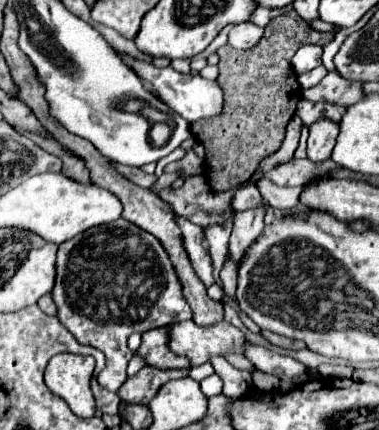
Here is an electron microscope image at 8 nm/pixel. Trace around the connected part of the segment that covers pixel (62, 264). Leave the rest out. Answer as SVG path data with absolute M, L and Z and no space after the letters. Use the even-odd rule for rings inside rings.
M126 219L98 225L58 247L56 285L52 289L52 299L58 305L60 323L76 337L76 341L104 351L106 366L98 375L98 383L108 391L118 391L126 381L126 367L130 357L134 355L128 349L128 337L132 333L142 333L150 331L152 327L162 327L166 323L170 325L192 319L192 309L184 299L182 283L166 249L154 235L146 233Z

